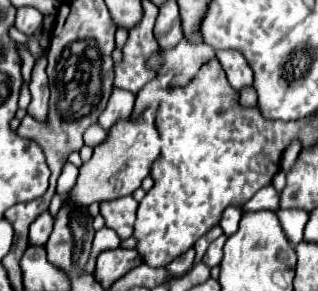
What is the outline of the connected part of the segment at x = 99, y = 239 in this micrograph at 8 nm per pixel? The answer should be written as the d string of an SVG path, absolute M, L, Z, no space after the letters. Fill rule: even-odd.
M103 227L101 231L97 231L97 233L95 233L95 239L93 239L91 259L89 259L89 263L87 263L85 269L87 269L89 273L93 273L93 269L95 269L95 257L97 257L101 251L105 251L105 249L115 249L115 247L119 247L119 243L121 243L121 239L119 239L119 235L117 235L113 229Z

